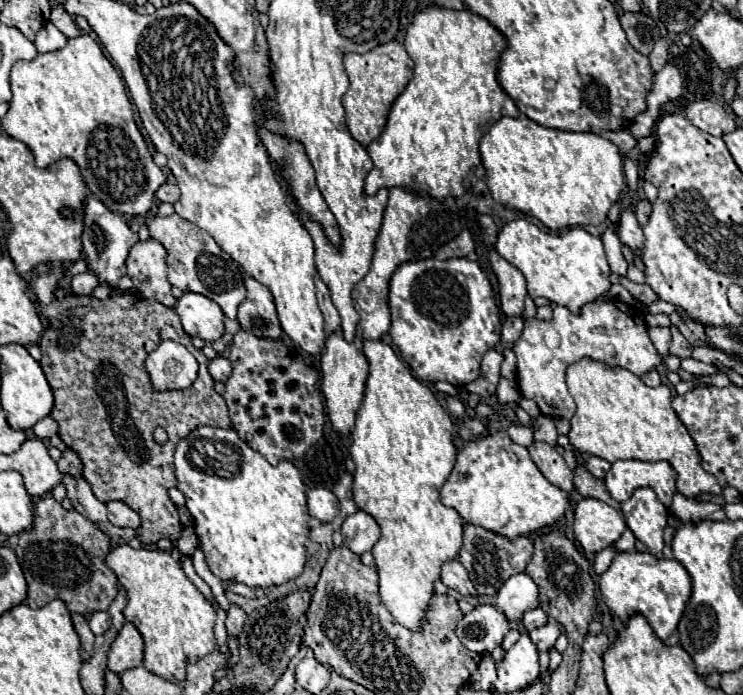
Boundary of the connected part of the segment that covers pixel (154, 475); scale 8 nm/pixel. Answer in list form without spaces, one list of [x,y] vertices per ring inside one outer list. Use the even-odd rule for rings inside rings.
[[[51,265],[39,271],[39,275],[29,281],[37,307],[49,323],[37,345],[41,349],[41,369],[55,395],[51,417],[59,423],[59,437],[65,441],[69,449],[73,449],[79,455],[83,463],[83,479],[89,483],[93,495],[101,503],[123,501],[141,515],[141,529],[137,531],[137,539],[141,543],[157,543],[163,537],[177,539],[181,533],[181,521],[177,515],[177,507],[167,495],[167,489],[175,487],[175,473],[173,473],[175,445],[179,439],[187,437],[199,425],[211,425],[221,429],[231,427],[225,399],[217,395],[213,389],[215,381],[207,369],[209,359],[203,355],[201,349],[195,349],[191,345],[191,337],[183,331],[173,307],[165,307],[161,303],[129,293],[101,301],[91,295],[81,297],[69,291],[65,297],[59,299],[55,291],[59,289],[65,273],[67,273],[65,267]],[[163,339],[181,343],[199,361],[199,377],[187,391],[155,393],[151,389],[147,373],[143,371],[143,361],[153,351],[153,347],[157,347]],[[155,427],[163,427],[167,431],[169,441],[165,445],[157,445],[153,441]]]

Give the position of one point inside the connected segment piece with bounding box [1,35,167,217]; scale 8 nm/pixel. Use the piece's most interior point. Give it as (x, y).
(72, 103)

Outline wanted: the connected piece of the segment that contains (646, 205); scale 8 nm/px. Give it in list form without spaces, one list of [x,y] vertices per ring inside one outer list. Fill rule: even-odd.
[[[647,199],[639,201],[639,203],[635,205],[635,215],[637,215],[637,221],[639,221],[641,225],[645,225],[647,219],[649,219],[649,215],[651,215],[651,203],[649,203]]]

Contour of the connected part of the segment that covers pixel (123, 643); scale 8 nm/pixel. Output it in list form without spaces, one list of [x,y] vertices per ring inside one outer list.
[[[125,623],[107,653],[107,669],[113,673],[123,673],[127,669],[141,665],[141,661],[143,661],[143,637],[131,623]]]

